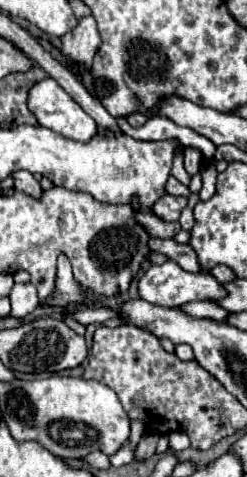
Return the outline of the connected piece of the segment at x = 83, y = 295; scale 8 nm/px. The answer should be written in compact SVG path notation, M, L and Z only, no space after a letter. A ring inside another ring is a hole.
M59 254L57 258L57 280L55 280L55 292L45 300L43 306L67 310L69 306L85 306L85 308L101 308L99 300L85 292L77 280L71 274L71 262L65 254Z

